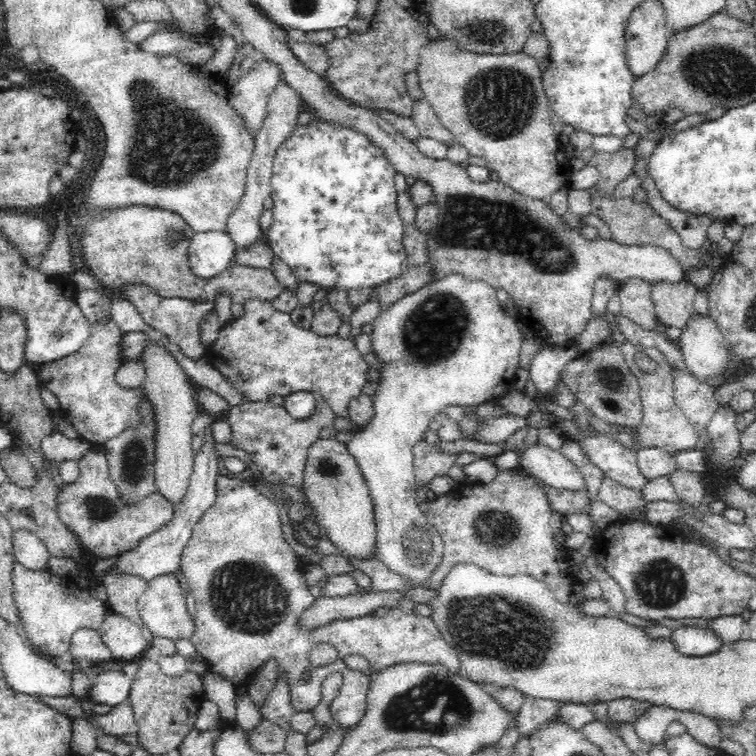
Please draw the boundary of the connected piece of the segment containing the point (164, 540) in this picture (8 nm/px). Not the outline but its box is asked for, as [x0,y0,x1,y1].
[110,420,220,592]

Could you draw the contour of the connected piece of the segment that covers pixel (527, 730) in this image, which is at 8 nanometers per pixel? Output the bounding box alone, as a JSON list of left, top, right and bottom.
[518,698,564,736]

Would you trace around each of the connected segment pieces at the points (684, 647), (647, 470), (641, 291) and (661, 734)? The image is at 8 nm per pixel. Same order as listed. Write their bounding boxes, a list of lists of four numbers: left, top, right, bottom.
[[668,626,722,656],[638,448,678,480],[618,280,660,332],[634,706,722,750]]

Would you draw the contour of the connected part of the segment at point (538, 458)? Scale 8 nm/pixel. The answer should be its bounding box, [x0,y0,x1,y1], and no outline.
[516,442,586,492]

